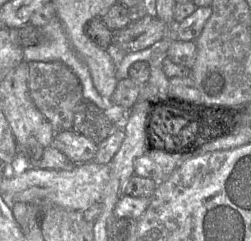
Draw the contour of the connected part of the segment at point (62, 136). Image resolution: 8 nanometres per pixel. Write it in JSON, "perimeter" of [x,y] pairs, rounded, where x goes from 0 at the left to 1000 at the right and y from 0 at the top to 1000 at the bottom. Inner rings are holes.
{"perimeter":[[[291,539],[215,556],[207,602],[295,680],[371,668],[390,598]]]}

